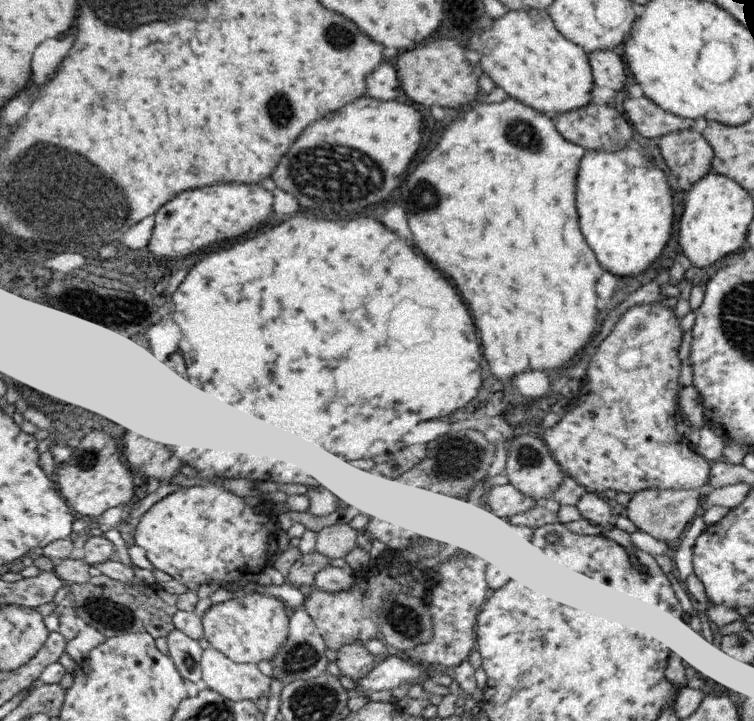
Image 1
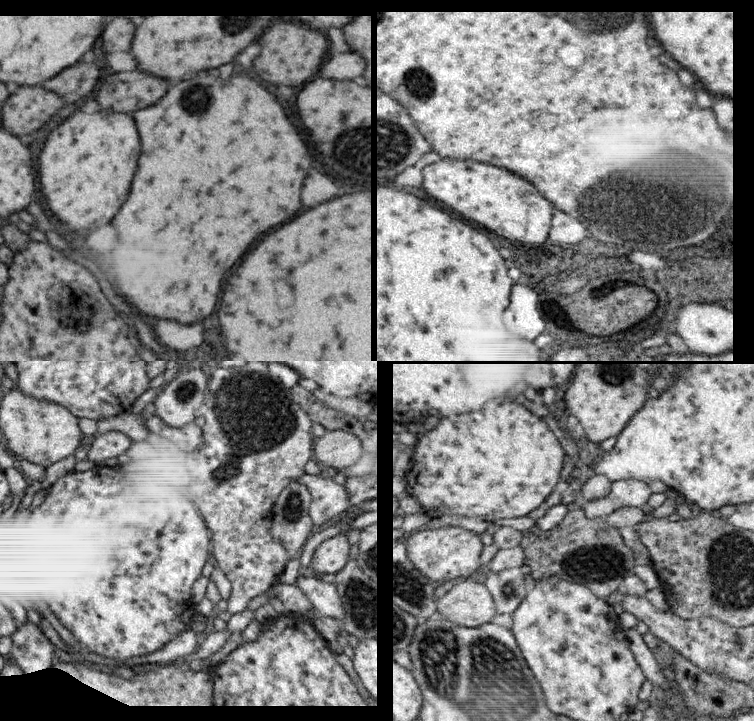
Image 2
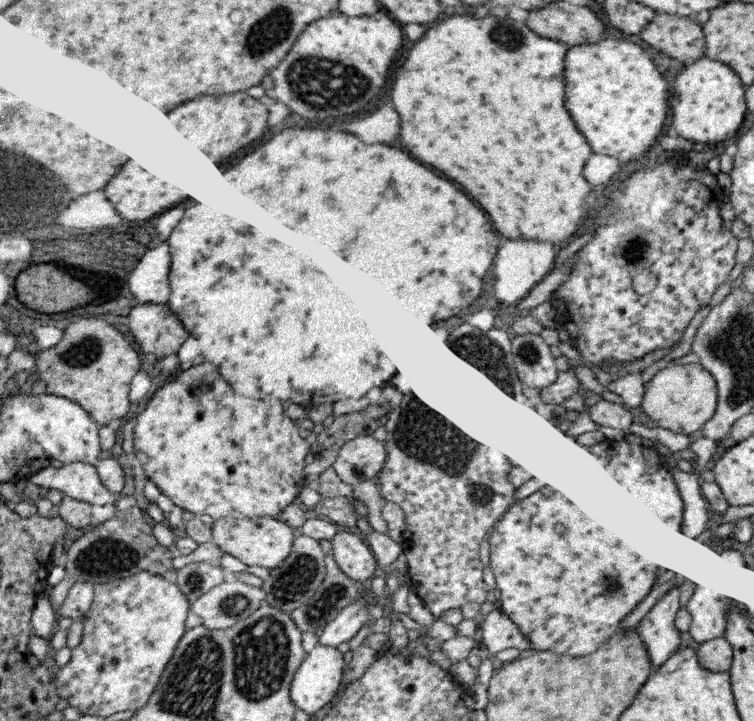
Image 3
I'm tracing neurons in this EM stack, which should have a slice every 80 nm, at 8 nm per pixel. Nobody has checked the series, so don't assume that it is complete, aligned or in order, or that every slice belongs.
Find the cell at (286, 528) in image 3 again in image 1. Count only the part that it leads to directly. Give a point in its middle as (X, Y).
(250, 628)

